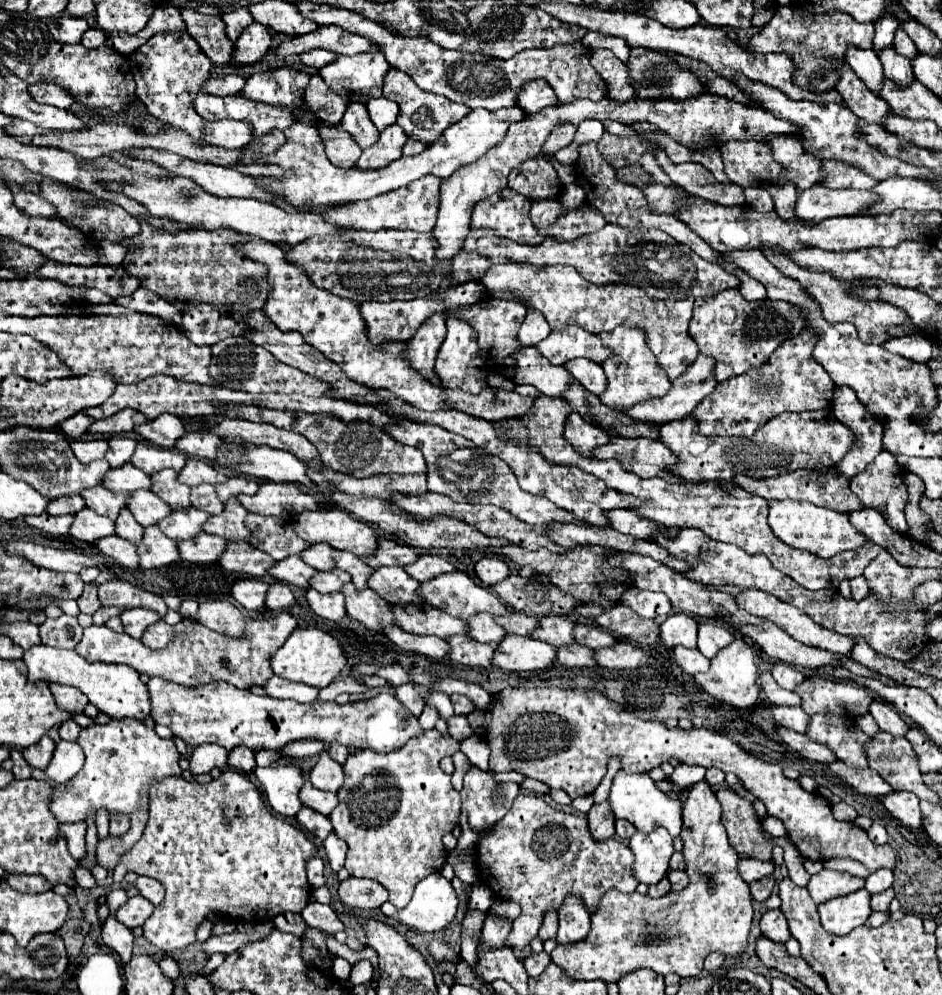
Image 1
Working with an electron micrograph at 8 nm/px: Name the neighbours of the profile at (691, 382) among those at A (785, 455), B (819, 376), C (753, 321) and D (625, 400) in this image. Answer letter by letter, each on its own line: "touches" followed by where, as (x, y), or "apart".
A: touches (675, 420)
B: touches (704, 398)
C: touches (713, 365)
D: touches (649, 398)

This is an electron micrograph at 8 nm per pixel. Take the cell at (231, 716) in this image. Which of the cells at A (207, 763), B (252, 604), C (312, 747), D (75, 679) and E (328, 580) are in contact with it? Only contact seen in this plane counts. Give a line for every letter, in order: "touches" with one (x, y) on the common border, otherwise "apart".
A: touches (215, 744)
B: apart
C: touches (302, 740)
D: touches (148, 698)
E: apart

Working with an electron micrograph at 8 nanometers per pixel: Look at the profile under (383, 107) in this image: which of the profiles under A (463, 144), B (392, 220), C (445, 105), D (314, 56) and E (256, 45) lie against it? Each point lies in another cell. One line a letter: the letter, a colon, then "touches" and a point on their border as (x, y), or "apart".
A: apart
B: apart
C: touches (395, 102)
D: apart
E: apart

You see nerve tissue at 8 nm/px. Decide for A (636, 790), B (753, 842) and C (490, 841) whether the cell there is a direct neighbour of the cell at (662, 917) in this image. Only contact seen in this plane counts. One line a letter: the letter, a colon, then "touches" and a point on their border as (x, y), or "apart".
A: touches (681, 820)
B: touches (724, 826)
C: touches (610, 890)

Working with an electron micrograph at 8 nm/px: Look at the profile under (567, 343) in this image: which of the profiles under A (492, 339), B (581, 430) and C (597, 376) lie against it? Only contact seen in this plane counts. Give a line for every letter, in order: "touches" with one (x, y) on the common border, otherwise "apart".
A: touches (546, 358)
B: apart
C: touches (581, 357)

